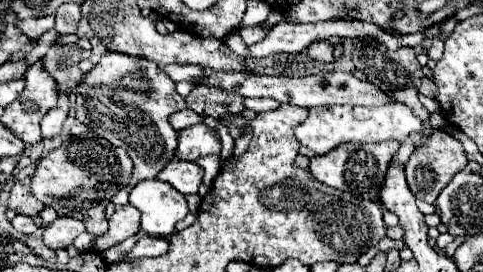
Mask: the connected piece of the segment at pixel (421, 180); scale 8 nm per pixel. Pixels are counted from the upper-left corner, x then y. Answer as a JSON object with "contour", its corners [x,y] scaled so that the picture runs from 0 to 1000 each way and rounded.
{"contour":[[[915,474],[899,482],[886,518],[865,540],[853,577],[845,585],[841,599],[841,658],[845,658],[845,688],[849,702],[865,724],[865,732],[878,732],[882,746],[899,746],[903,724],[911,717],[911,702],[936,665],[936,651],[944,636],[952,636],[961,614],[965,614],[965,570],[961,570],[961,548],[952,533],[952,518],[944,518],[940,504],[932,504],[928,489],[919,489]]]}

